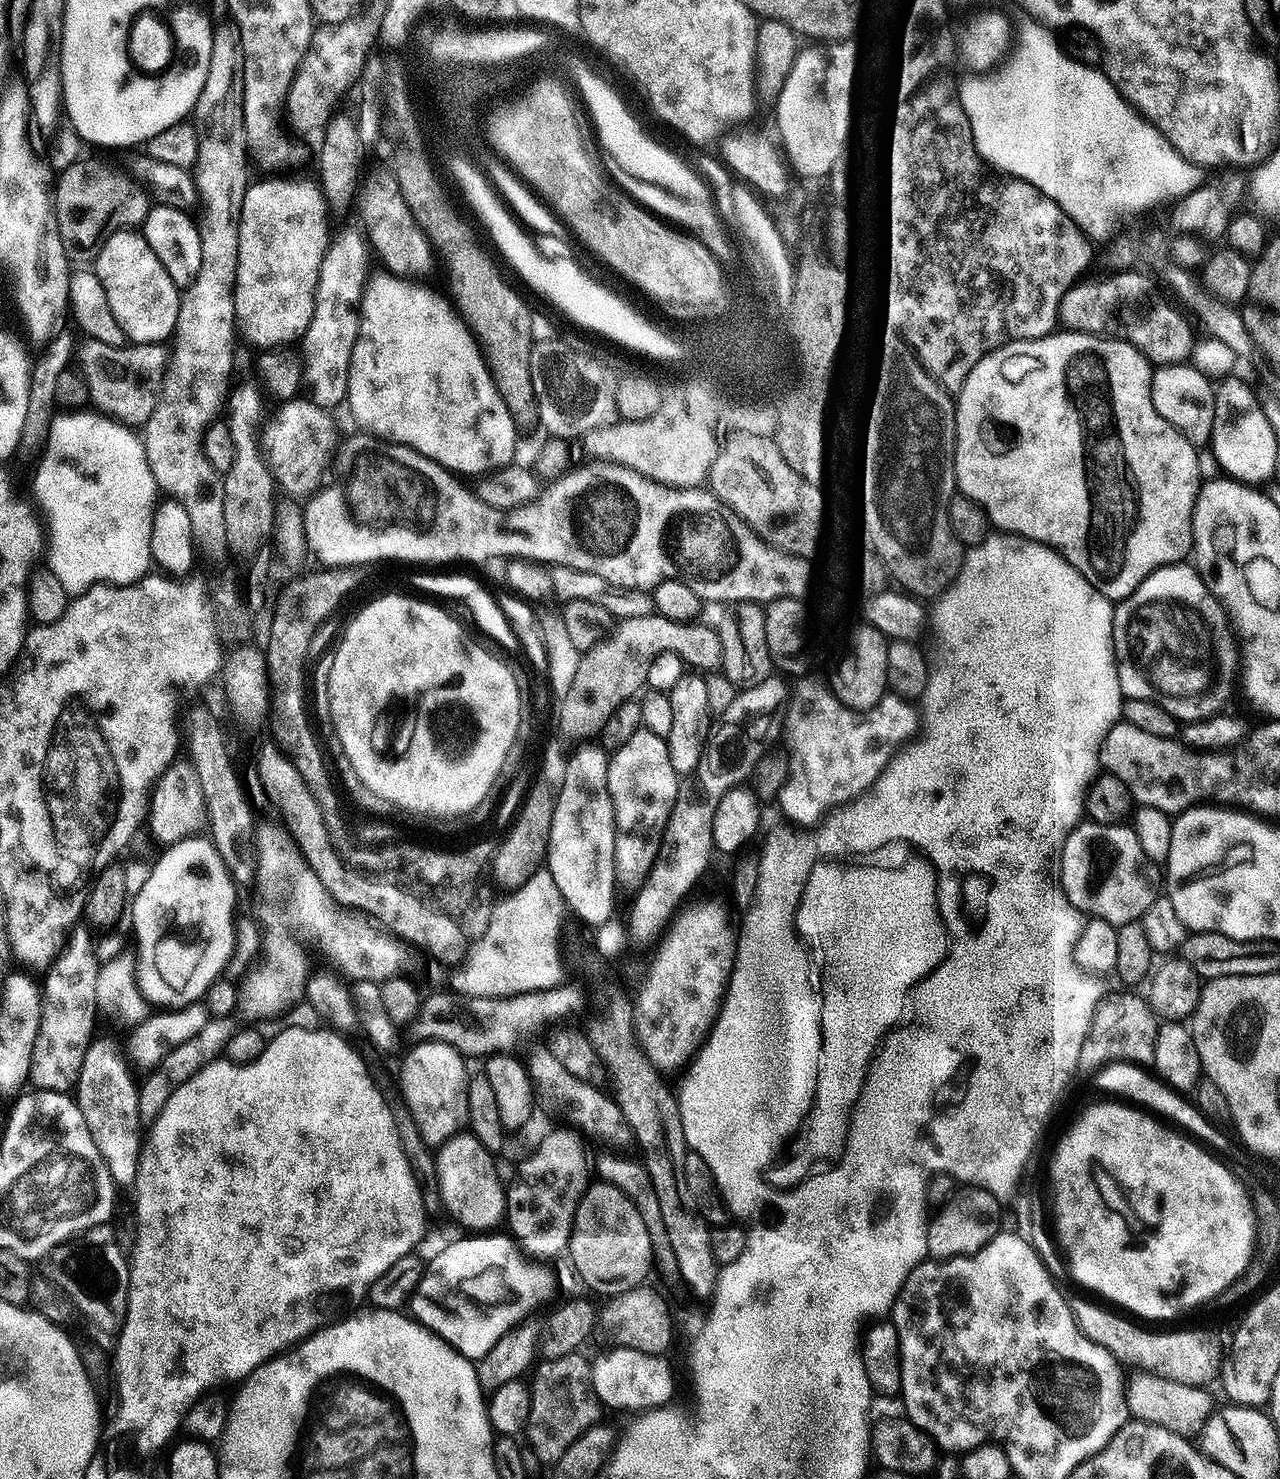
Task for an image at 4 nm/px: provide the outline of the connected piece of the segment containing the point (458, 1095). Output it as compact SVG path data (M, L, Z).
M421 1040L411 1047L400 1064L398 1091L418 1126L418 1134L422 1134L428 1147L435 1150L451 1136L465 1131L470 1071L464 1065L465 1057L454 1046L446 1046L446 1042Z

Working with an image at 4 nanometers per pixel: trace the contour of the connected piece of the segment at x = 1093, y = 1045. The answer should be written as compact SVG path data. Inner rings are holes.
M1120 990L1105 995L1096 1008L1094 1018L1090 1022L1090 1030L1086 1034L1086 1042L1082 1042L1082 1051L1078 1054L1078 1069L1081 1073L1095 1074L1106 1064L1123 1062L1141 1066L1154 1065L1154 1048L1158 1017L1153 1012L1149 1001L1142 995L1135 996L1135 991Z

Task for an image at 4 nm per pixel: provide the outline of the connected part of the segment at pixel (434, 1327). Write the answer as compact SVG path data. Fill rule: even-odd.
M468 1234L465 1240L453 1239L449 1242L438 1258L427 1261L424 1277L420 1279L410 1301L411 1315L423 1328L429 1328L435 1336L441 1336L451 1348L473 1362L483 1358L490 1346L502 1338L502 1334L523 1325L527 1321L524 1319L556 1292L556 1280L544 1265L547 1263L532 1258L524 1260L521 1245L511 1235L496 1235L500 1234Z

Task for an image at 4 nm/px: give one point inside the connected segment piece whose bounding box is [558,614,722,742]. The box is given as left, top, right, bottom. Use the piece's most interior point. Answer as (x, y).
(609, 674)

